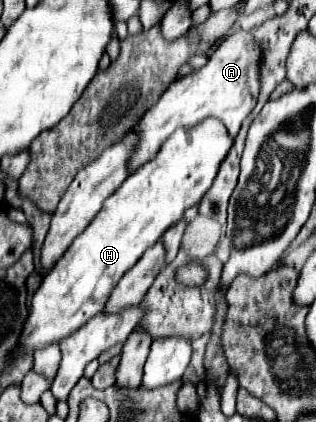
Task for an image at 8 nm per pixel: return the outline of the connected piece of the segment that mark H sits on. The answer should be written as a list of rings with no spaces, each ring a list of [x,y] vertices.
[[[205,118],[193,128],[179,128],[171,134],[159,152],[139,166],[139,170],[135,170],[127,182],[103,202],[101,212],[43,278],[33,296],[31,314],[25,322],[17,352],[59,342],[99,314],[125,270],[131,268],[167,228],[179,222],[187,208],[201,202],[231,146],[233,138],[217,118]]]

